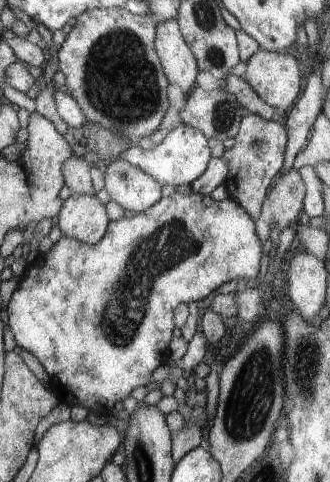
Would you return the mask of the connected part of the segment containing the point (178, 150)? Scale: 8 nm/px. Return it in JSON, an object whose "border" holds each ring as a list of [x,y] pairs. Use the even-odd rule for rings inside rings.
{"border":[[[179,124],[167,133],[159,145],[152,146],[150,149],[141,149],[133,144],[129,149],[121,151],[118,159],[128,161],[131,165],[140,167],[145,173],[156,178],[160,184],[189,185],[199,176],[203,175],[208,168],[209,159],[211,159],[211,148],[209,147],[208,137],[200,129]]]}

